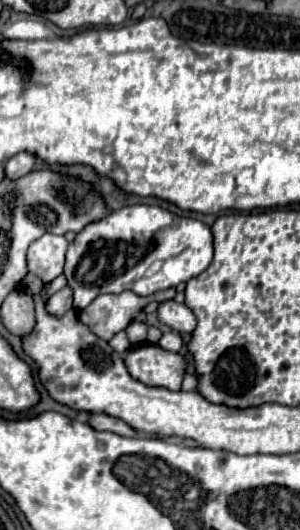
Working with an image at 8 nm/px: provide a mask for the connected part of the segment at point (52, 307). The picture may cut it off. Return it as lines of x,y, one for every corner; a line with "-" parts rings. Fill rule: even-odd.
69,286
61,288
47,300
47,312
51,316
63,316
73,308
73,290

